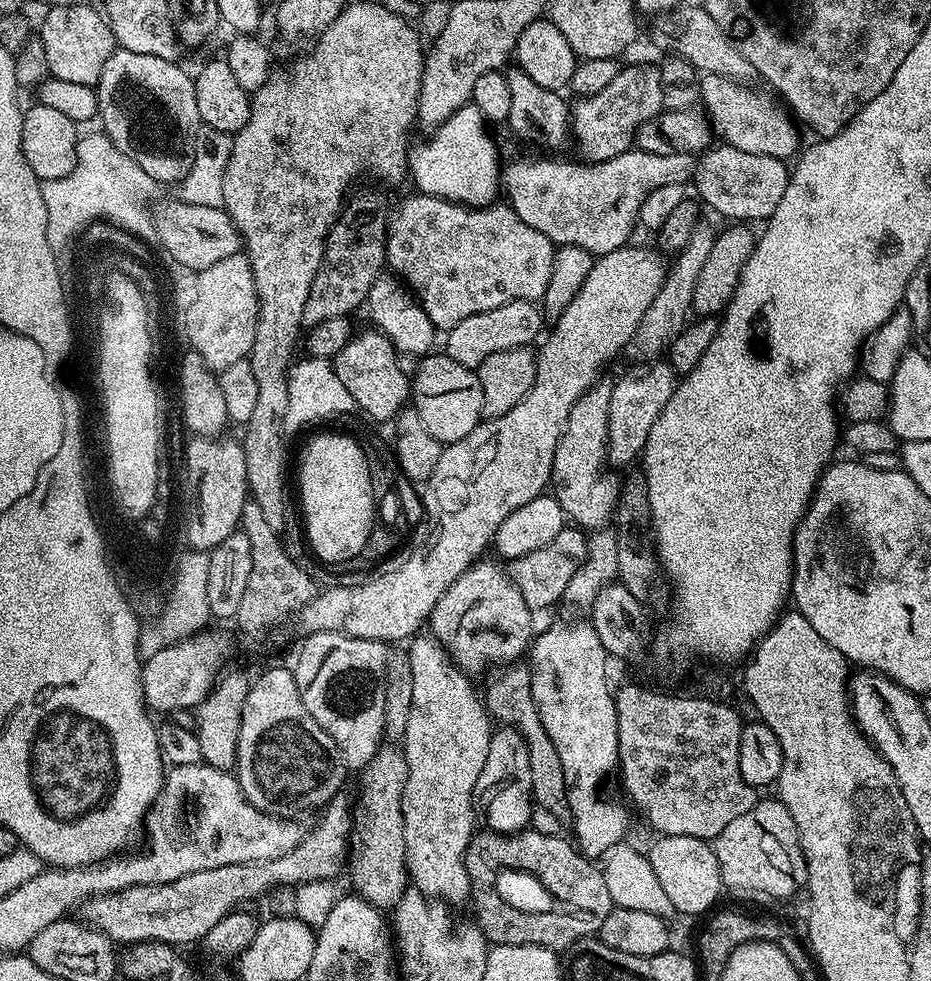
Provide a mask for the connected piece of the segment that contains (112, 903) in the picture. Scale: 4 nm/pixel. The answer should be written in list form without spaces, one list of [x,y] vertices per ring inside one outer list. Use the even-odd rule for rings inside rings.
[[[337,794],[323,805],[322,813],[324,817],[321,818],[320,824],[316,824],[313,828],[309,827],[304,833],[302,842],[298,842],[298,846],[294,850],[290,850],[290,854],[282,854],[282,858],[270,858],[269,860],[263,860],[262,862],[240,862],[234,866],[214,866],[214,870],[198,870],[194,874],[186,874],[186,878],[174,878],[174,882],[166,882],[165,884],[132,884],[128,888],[123,888],[117,892],[108,892],[104,896],[95,896],[90,898],[81,904],[78,909],[78,916],[83,923],[88,927],[96,929],[97,932],[101,932],[108,940],[112,941],[116,946],[127,946],[129,944],[137,944],[138,942],[150,942],[151,940],[157,940],[163,944],[170,944],[173,946],[181,946],[180,944],[192,944],[195,942],[203,941],[206,934],[210,934],[210,930],[214,930],[214,926],[218,926],[218,922],[222,922],[222,918],[226,918],[230,913],[241,906],[248,906],[251,900],[267,897],[268,893],[278,887],[290,887],[297,884],[305,884],[306,882],[314,882],[315,880],[330,880],[335,881],[336,875],[343,873],[346,868],[346,861],[348,858],[348,846],[350,843],[350,825],[352,823],[352,809],[350,807],[350,800],[344,797],[344,794]]]

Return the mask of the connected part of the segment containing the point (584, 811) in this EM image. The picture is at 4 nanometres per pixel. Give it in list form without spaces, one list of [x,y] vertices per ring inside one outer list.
[[[591,623],[556,624],[531,641],[530,651],[526,656],[528,673],[530,674],[530,690],[534,694],[534,706],[538,710],[538,718],[542,718],[542,726],[546,726],[546,734],[550,734],[550,742],[554,742],[554,750],[558,750],[558,758],[562,762],[562,774],[566,778],[568,791],[568,809],[572,815],[570,827],[574,843],[589,858],[600,858],[606,854],[610,846],[625,839],[624,831],[628,828],[628,820],[624,812],[616,804],[611,804],[600,793],[600,787],[608,775],[617,771],[620,755],[618,754],[618,718],[616,717],[616,701],[613,689],[608,689],[608,663],[610,657],[603,648],[601,639],[592,629]]]

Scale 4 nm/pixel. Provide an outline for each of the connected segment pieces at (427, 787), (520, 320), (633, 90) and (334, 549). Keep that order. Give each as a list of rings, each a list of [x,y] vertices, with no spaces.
[[[417,634],[411,637],[408,646],[406,655],[414,682],[414,702],[410,706],[410,722],[406,725],[402,741],[402,751],[408,767],[408,781],[402,794],[402,830],[406,838],[404,864],[408,867],[408,878],[415,891],[421,892],[427,899],[456,906],[459,900],[467,901],[472,890],[464,865],[468,843],[474,835],[472,791],[474,782],[478,782],[478,774],[482,774],[486,753],[490,751],[494,724],[478,692],[472,689],[472,684],[468,681],[471,679],[452,663],[451,656],[436,641],[435,636]]]
[[[511,300],[502,306],[494,306],[494,310],[482,310],[482,314],[470,314],[470,318],[462,318],[458,326],[447,329],[446,354],[454,358],[454,362],[462,362],[462,366],[476,370],[482,362],[486,362],[486,358],[490,358],[490,354],[502,354],[502,350],[535,345],[541,339],[540,327],[544,323],[546,323],[545,317],[533,301]]]
[[[655,63],[632,64],[629,68],[627,66],[621,67],[614,82],[610,82],[610,86],[606,86],[606,90],[602,90],[599,96],[581,96],[575,103],[570,108],[570,132],[574,137],[574,144],[576,140],[577,146],[580,147],[580,152],[584,155],[581,157],[585,161],[595,162],[601,159],[600,148],[612,148],[608,150],[631,149],[639,127],[665,110],[660,69]]]
[[[328,430],[325,436],[316,436],[304,448],[304,453],[300,456],[300,504],[304,507],[304,532],[308,535],[308,544],[312,547],[312,552],[324,564],[344,564],[347,560],[352,560],[357,555],[363,553],[366,542],[370,538],[372,525],[376,523],[376,502],[372,498],[372,475],[368,469],[368,463],[364,457],[364,450],[361,441],[352,435],[341,434],[339,431]]]

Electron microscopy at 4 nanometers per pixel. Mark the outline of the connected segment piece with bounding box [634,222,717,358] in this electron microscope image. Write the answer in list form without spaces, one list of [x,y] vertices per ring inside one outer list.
[[[707,222],[697,224],[696,229],[690,234],[690,240],[686,246],[680,249],[675,257],[676,265],[667,269],[664,282],[658,294],[654,294],[654,302],[650,302],[650,310],[642,314],[640,328],[636,332],[634,348],[637,348],[644,356],[656,358],[659,354],[667,353],[668,347],[682,334],[682,330],[690,322],[692,312],[692,299],[694,298],[694,285],[698,283],[698,274],[702,271],[702,266],[706,263],[706,257],[710,255],[710,246],[714,246],[717,233],[712,232],[712,228]]]

